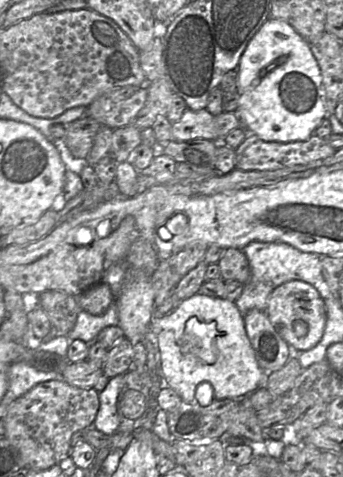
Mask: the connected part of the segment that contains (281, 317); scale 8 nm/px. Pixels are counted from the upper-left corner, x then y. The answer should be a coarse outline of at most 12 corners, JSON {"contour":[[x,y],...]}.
{"contour":[[291,280],[266,314],[295,350],[321,340],[327,320],[311,284]]}

